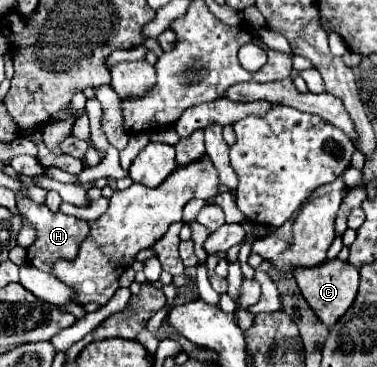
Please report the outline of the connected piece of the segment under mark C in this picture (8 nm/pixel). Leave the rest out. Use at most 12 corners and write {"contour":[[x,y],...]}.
{"contour":[[339,258],[293,270],[327,328],[353,304],[359,270]]}

